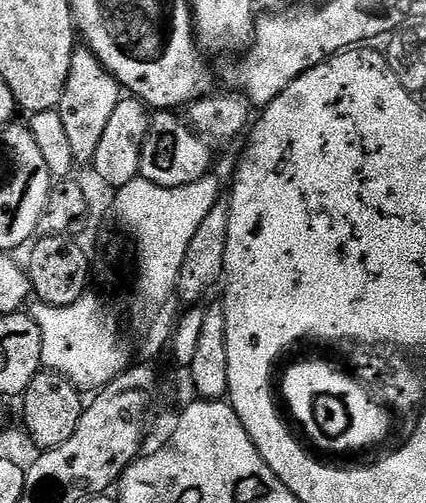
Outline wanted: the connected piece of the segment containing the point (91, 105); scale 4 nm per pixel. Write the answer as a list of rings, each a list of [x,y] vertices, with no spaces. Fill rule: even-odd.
[[[77,47],[69,63],[69,79],[65,79],[65,91],[57,110],[61,124],[65,126],[65,135],[69,135],[69,148],[73,150],[76,166],[90,166],[94,162],[101,135],[120,99],[121,86],[115,76],[99,62],[91,49]]]

